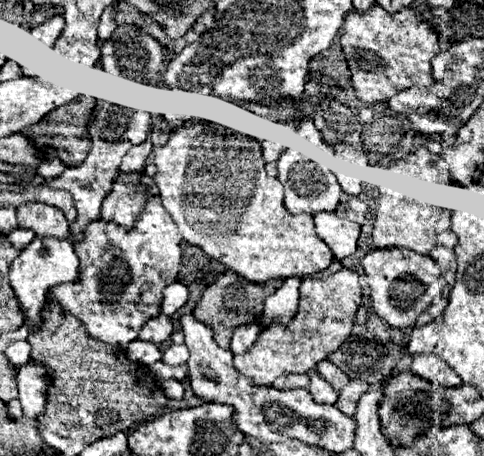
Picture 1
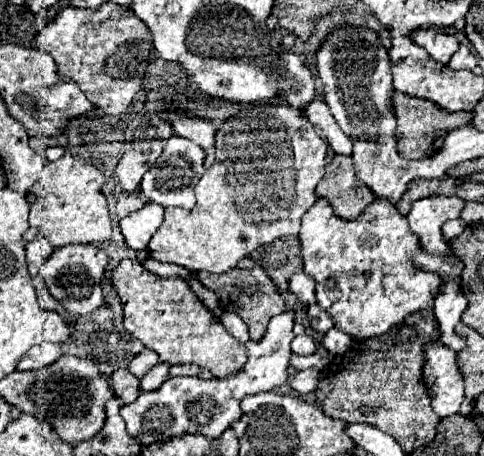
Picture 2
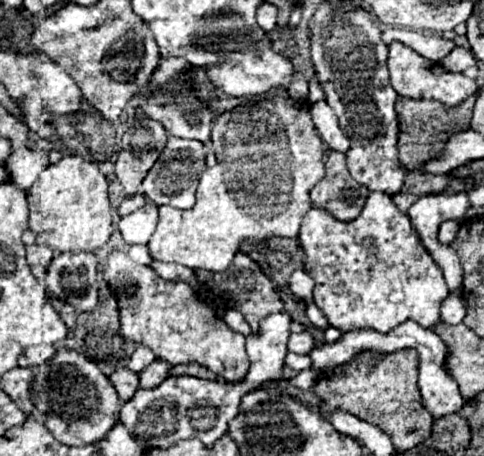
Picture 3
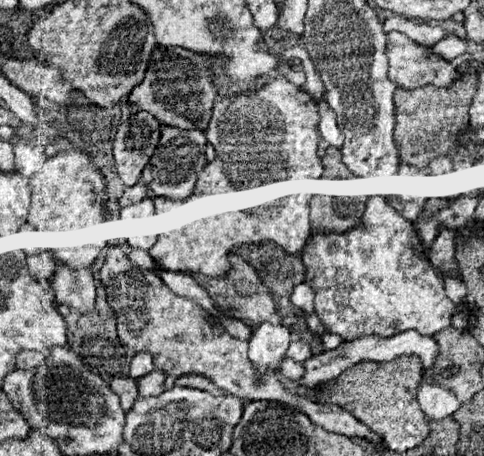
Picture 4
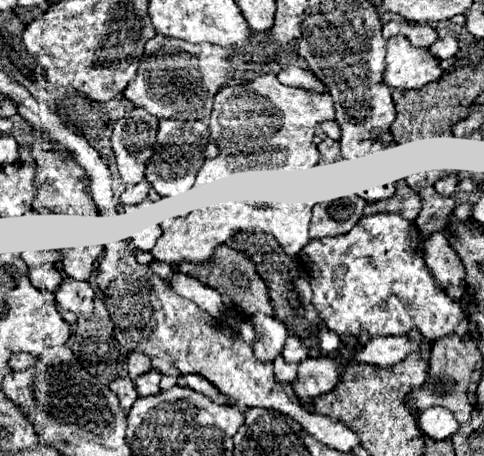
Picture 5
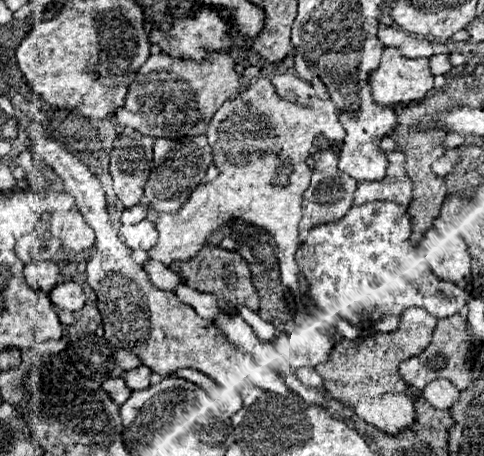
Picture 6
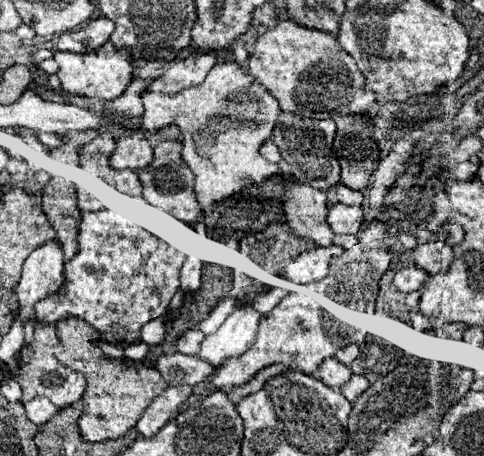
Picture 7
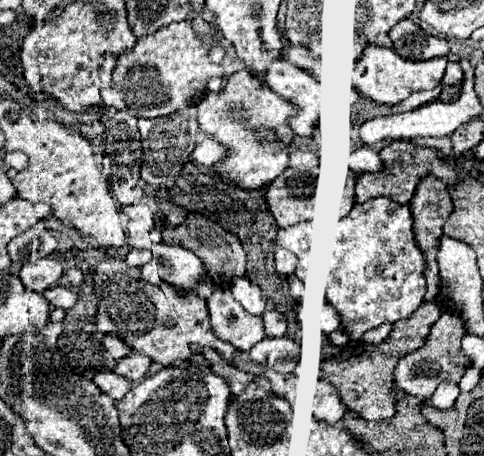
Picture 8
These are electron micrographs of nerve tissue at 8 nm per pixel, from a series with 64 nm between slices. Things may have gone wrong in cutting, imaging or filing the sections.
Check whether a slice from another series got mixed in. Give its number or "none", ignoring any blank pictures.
none

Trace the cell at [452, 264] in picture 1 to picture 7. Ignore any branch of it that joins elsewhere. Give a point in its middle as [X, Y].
[433, 257]

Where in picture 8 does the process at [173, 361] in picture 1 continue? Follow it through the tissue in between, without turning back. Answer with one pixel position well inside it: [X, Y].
[275, 323]

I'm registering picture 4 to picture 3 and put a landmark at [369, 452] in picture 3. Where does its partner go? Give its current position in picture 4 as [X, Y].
[370, 455]

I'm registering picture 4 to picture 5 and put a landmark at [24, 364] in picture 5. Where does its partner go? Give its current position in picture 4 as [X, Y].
[24, 360]

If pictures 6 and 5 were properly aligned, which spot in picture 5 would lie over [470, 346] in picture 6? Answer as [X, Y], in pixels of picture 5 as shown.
[467, 372]

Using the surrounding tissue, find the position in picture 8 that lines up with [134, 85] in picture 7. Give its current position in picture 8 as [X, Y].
[369, 92]

